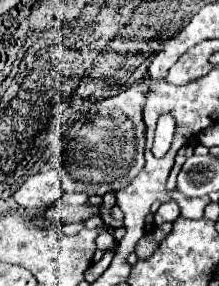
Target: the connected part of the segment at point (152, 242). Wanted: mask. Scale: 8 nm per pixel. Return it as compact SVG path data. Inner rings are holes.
M169 222L157 226L153 232L149 232L147 236L143 236L143 238L135 244L135 254L137 254L141 260L149 258L149 256L155 252L155 248L161 244L161 240L163 240L169 232L171 232L171 224L169 224Z

